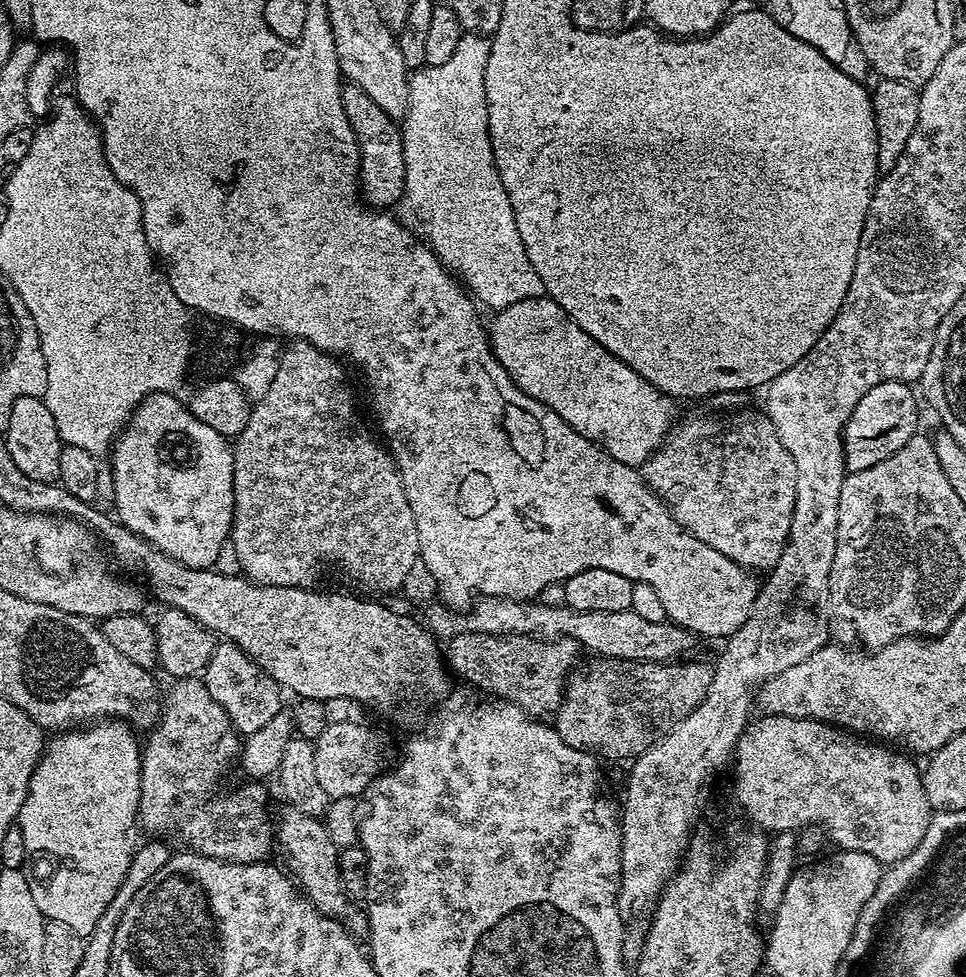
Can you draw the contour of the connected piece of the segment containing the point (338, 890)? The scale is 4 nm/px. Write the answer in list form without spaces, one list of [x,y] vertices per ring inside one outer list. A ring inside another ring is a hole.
[[[288,806],[285,809],[280,820],[278,816],[275,821],[274,836],[278,841],[279,851],[281,848],[288,859],[287,867],[291,875],[298,881],[304,895],[315,904],[319,912],[340,921],[349,932],[367,933],[368,917],[361,909],[360,912],[356,909],[359,907],[344,890],[344,883],[340,877],[340,854],[335,842],[331,840],[325,821],[319,816],[306,814],[302,808]]]

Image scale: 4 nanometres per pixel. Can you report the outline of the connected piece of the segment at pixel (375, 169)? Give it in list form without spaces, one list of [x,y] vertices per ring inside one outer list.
[[[345,83],[340,89],[342,110],[354,130],[360,151],[360,195],[365,205],[384,210],[395,200],[404,200],[406,162],[404,161],[404,133],[397,121],[391,120],[356,84]]]

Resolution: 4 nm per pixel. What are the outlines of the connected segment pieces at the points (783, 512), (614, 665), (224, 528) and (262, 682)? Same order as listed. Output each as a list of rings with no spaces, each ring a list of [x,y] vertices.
[[[744,408],[741,412],[728,410],[724,416],[688,416],[684,421],[673,423],[667,436],[661,442],[659,448],[642,466],[642,475],[648,487],[663,500],[672,517],[684,527],[691,536],[698,538],[698,542],[706,542],[714,550],[721,552],[726,558],[730,558],[738,566],[746,570],[755,570],[757,573],[767,573],[782,558],[784,544],[790,534],[790,522],[794,514],[794,498],[796,497],[796,471],[794,470],[794,458],[790,458],[790,450],[782,446],[782,438],[778,438],[778,430],[774,430],[774,422],[763,411],[751,412]]]
[[[596,656],[592,658],[592,661],[588,664],[588,672],[576,670],[568,677],[568,682],[564,689],[564,700],[554,713],[554,727],[557,734],[562,738],[562,742],[566,742],[575,748],[580,748],[584,752],[599,754],[605,761],[607,761],[606,759],[625,760],[625,762],[635,760],[650,745],[656,743],[673,724],[678,723],[679,720],[685,720],[702,702],[702,698],[706,698],[706,690],[710,690],[710,682],[712,681],[713,665],[709,661],[707,664],[704,660],[687,660],[685,659],[683,662],[657,662],[654,660],[620,660],[618,658],[610,658],[609,656]]]
[[[155,392],[154,394],[150,394],[141,404],[139,404],[139,406],[136,407],[135,410],[132,411],[132,415],[128,417],[128,422],[124,425],[120,435],[113,440],[110,449],[110,457],[112,456],[112,500],[116,503],[116,512],[114,511],[114,516],[119,523],[125,524],[131,532],[138,534],[142,539],[147,540],[152,547],[157,548],[160,552],[166,553],[168,556],[179,558],[186,566],[190,566],[191,568],[212,568],[216,563],[218,554],[222,550],[222,546],[229,543],[230,533],[232,531],[232,515],[234,514],[234,458],[232,457],[231,451],[229,451],[229,437],[218,434],[218,430],[213,430],[210,426],[206,426],[206,422],[198,422],[198,418],[194,418],[194,414],[188,408],[187,403],[185,403],[183,399],[180,401],[178,397],[179,395],[170,392]]]
[[[217,643],[210,662],[204,667],[202,679],[206,690],[210,690],[210,698],[214,698],[214,702],[226,710],[230,722],[241,737],[246,738],[254,734],[254,730],[262,730],[262,726],[266,726],[266,722],[270,722],[282,707],[279,682],[270,678],[270,674],[259,668],[236,644]]]

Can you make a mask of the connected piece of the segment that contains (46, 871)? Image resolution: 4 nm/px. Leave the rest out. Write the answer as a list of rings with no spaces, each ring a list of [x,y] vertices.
[[[104,718],[93,728],[84,728],[81,732],[76,730],[64,730],[47,741],[44,753],[40,755],[40,760],[36,763],[34,774],[30,778],[30,786],[26,798],[22,802],[22,810],[18,817],[18,823],[22,830],[22,838],[26,838],[26,875],[30,894],[34,897],[34,903],[38,910],[44,915],[45,921],[53,920],[62,922],[63,925],[70,926],[70,929],[77,932],[83,938],[87,938],[98,926],[98,918],[102,918],[106,906],[110,906],[110,898],[118,894],[118,886],[122,886],[122,878],[126,878],[126,870],[130,870],[132,855],[138,847],[136,832],[138,833],[138,817],[140,815],[140,757],[142,755],[141,741],[136,741],[136,736],[127,728],[125,721],[120,718]]]

